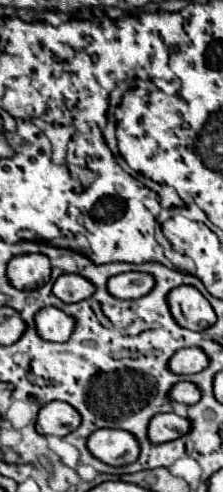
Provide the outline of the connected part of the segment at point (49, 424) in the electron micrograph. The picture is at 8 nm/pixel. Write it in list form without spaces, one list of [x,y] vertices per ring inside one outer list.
[[[62,401],[46,403],[36,417],[36,431],[42,433],[44,437],[48,437],[48,435],[64,437],[64,435],[72,433],[78,425],[80,425],[78,411]]]

